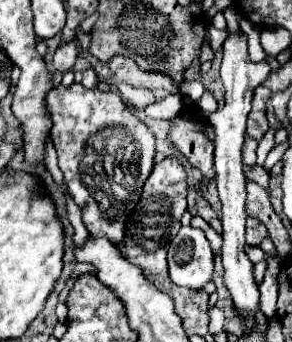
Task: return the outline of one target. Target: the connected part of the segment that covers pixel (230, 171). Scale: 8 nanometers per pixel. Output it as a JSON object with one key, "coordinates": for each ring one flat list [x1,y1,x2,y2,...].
{"coordinates":[[226,28,228,36,222,44,222,68,220,76,226,88,226,104,222,110,216,110,214,114,208,116,208,120,214,124,216,130,216,142,214,142,214,170,216,170,216,184,218,184,218,194,222,200,222,266,224,266,224,284,232,294,234,304,244,310,246,314,258,314,258,284,254,282,252,274,252,262,248,260,244,246,246,246,246,176,242,172,242,156,240,148,244,144,244,132,246,132,246,116,250,112,250,102,252,102,252,92,258,84,266,80,270,74,270,64,264,62,252,62,248,56,248,38,242,32,230,32]]}

